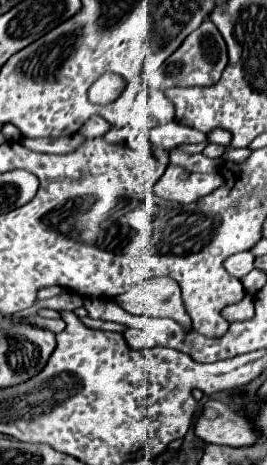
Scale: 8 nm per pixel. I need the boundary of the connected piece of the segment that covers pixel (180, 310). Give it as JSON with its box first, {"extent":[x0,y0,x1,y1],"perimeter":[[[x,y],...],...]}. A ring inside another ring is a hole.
{"extent":[114,277,190,327],"perimeter":[[[152,277],[128,293],[114,299],[124,311],[132,315],[146,315],[146,317],[172,317],[180,325],[188,327],[190,317],[182,303],[180,287],[172,277]]]}

